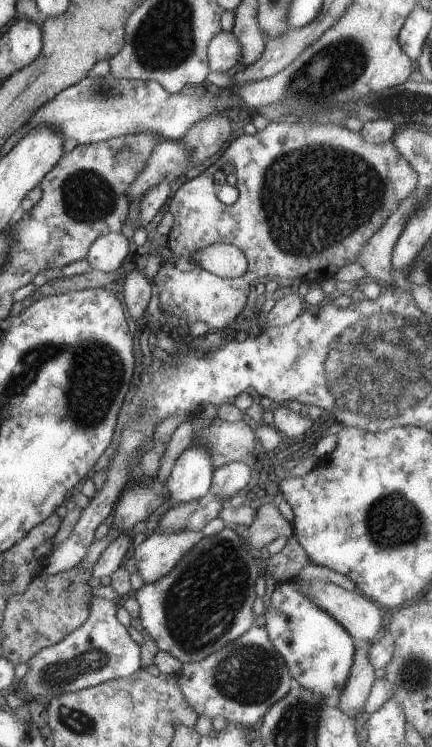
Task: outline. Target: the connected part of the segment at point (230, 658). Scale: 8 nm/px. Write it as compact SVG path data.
M257 625L204 660L183 663L176 680L188 708L194 708L196 716L213 720L220 715L246 730L254 727L278 700L282 701L292 684L288 666L269 640L265 626Z

